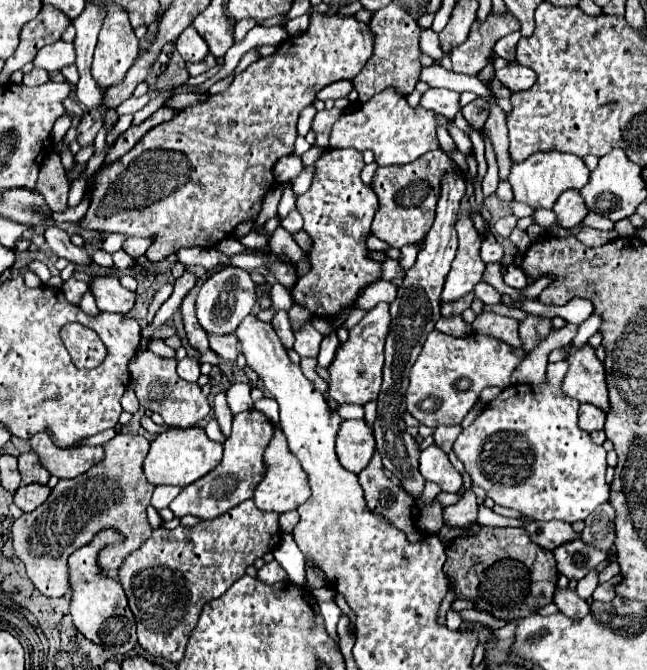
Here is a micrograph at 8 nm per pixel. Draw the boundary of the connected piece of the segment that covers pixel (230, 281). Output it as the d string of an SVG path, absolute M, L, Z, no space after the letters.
M226 266L208 278L196 300L196 316L206 332L234 332L238 324L252 312L258 302L258 284L252 280L248 270Z

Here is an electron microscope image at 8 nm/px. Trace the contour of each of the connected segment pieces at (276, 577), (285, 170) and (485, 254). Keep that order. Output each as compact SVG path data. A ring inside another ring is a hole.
M272 560L272 562L264 564L264 566L258 570L258 578L260 578L262 582L266 582L266 584L276 584L276 582L286 580L288 574L286 574L286 570L284 570L276 560Z
M288 154L284 158L280 158L274 166L274 176L276 182L290 182L292 178L296 178L302 172L302 158L298 154Z
M482 242L482 248L480 248L480 258L488 264L488 262L500 262L502 260L502 246L500 244L490 244L490 242Z

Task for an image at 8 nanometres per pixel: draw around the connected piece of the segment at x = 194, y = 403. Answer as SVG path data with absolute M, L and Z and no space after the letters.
M150 350L138 352L128 362L128 372L134 380L134 392L140 404L152 412L158 412L168 426L174 428L188 428L194 426L198 420L206 418L210 412L208 400L202 396L198 382L186 382L176 372L176 358L162 358Z

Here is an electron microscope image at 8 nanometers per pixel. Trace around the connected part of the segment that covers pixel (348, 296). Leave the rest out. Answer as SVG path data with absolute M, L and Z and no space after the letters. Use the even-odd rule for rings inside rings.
M352 148L326 150L316 160L314 166L316 166L316 174L312 178L312 186L296 200L296 208L304 218L304 230L312 238L312 246L308 250L310 270L298 278L296 286L292 288L292 298L296 304L308 308L314 316L332 320L342 312L346 312L348 308L354 308L360 292L382 278L382 262L372 260L368 256L370 250L366 246L366 238L372 234L374 214L378 212L378 196L370 186L366 186L360 180L364 160L362 160L362 152L358 150L352 150Z

